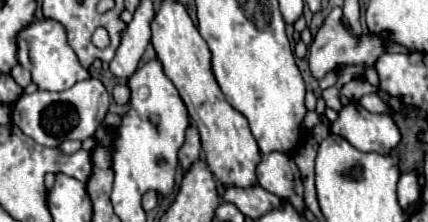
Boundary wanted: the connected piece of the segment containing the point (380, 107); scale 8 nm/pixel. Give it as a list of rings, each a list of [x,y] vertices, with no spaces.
[[[365,94],[359,100],[359,104],[363,108],[367,108],[369,112],[377,112],[377,114],[385,114],[387,112],[387,106],[385,106],[385,102],[383,102],[383,98],[379,94]]]

